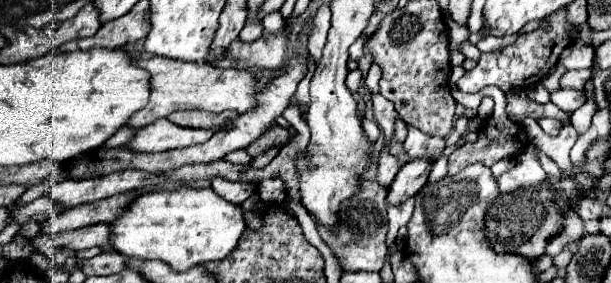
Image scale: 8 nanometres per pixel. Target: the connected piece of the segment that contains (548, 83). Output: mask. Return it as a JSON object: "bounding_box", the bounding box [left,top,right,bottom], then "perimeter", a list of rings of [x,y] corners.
{"bounding_box":[542,63,566,93],"perimeter":[[[556,63],[554,69],[542,79],[544,89],[548,89],[550,93],[552,93],[552,91],[558,91],[558,89],[560,89],[560,77],[562,77],[562,73],[566,73],[566,69],[564,69],[560,63]]]}

